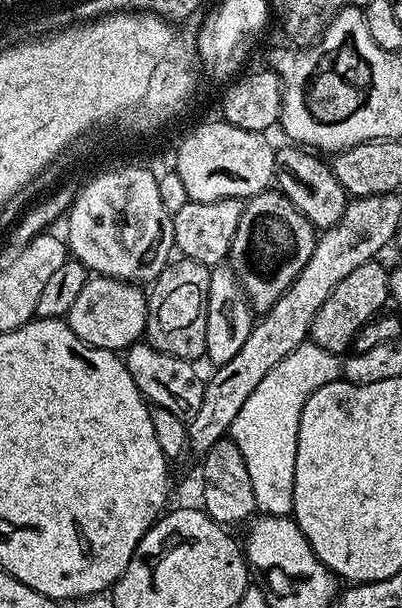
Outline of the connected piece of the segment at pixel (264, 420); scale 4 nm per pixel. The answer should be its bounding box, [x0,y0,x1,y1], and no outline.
[229,339,340,517]

